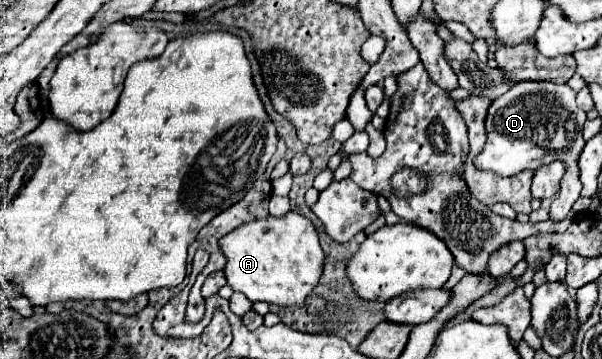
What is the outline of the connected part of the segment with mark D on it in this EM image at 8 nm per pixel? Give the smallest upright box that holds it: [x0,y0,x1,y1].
[476,81,586,221]

